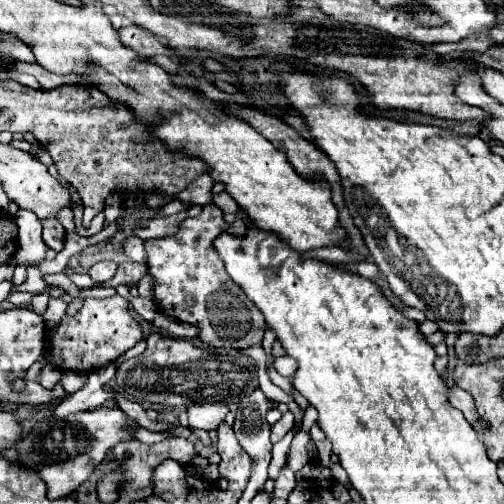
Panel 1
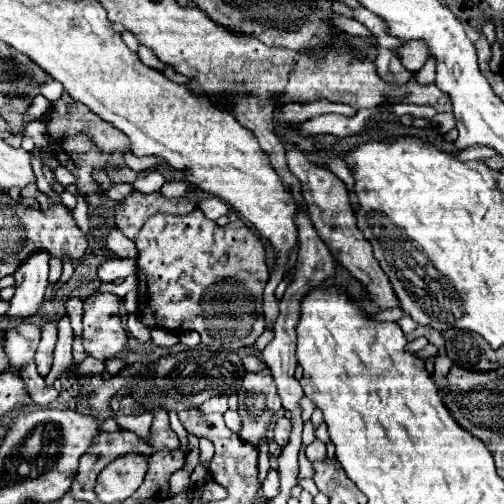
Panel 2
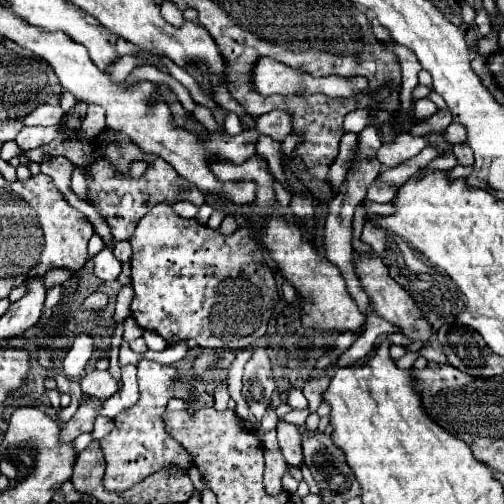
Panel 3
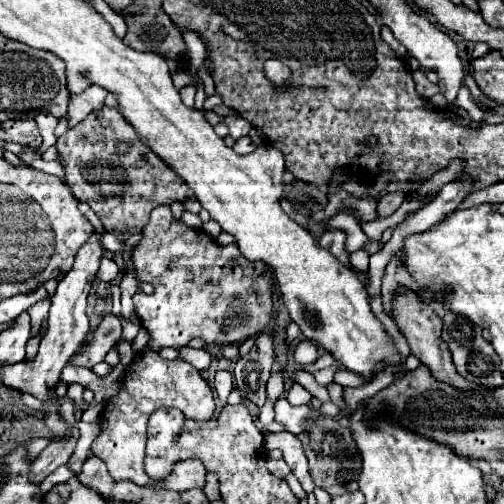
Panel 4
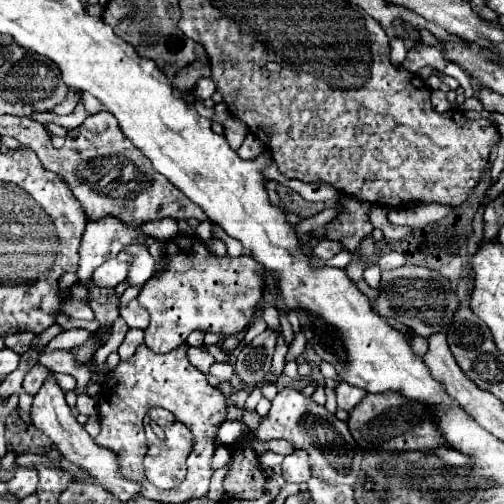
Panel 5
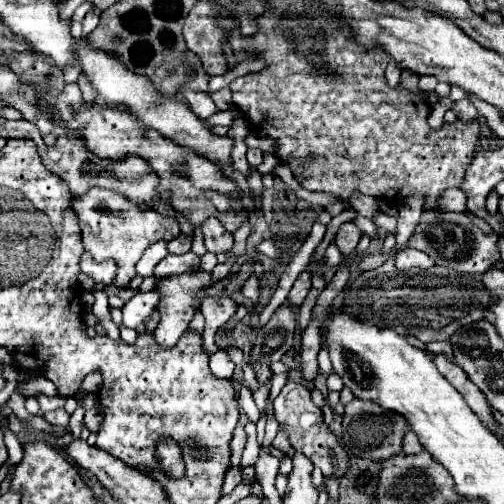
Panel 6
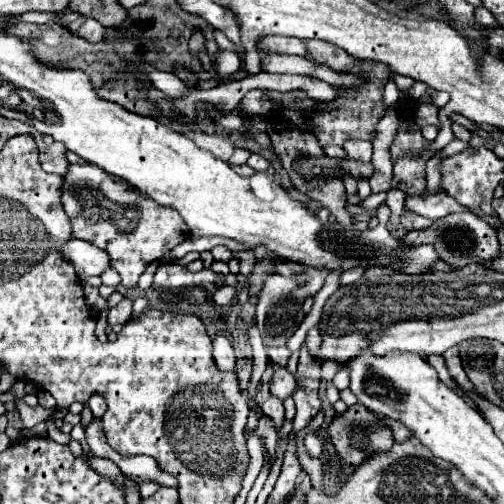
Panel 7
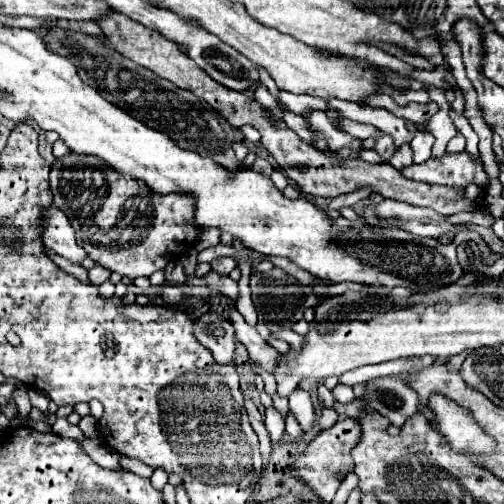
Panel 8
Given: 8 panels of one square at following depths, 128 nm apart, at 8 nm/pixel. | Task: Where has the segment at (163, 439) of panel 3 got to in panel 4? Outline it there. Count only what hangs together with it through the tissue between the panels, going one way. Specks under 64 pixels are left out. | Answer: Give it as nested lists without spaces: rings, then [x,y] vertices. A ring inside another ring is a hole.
[[[138,352],[132,364],[126,368],[122,378],[122,390],[118,396],[104,407],[102,416],[102,434],[92,444],[92,454],[102,458],[108,466],[108,472],[114,480],[130,480],[138,486],[166,488],[166,490],[184,491],[188,488],[202,488],[206,482],[206,470],[197,458],[180,460],[174,466],[174,472],[161,481],[155,481],[144,472],[144,450],[148,442],[146,426],[152,412],[164,406],[174,406],[188,416],[214,414],[214,396],[208,382],[200,372],[182,360],[164,360],[156,352]]]

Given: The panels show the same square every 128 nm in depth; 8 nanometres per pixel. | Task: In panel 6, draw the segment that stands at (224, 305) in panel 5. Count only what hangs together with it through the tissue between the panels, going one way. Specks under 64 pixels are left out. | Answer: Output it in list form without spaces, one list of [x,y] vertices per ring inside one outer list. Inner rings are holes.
[[[244,262],[240,272],[236,274],[228,274],[226,278],[214,282],[210,272],[202,272],[202,270],[194,270],[194,272],[184,272],[178,276],[168,276],[162,278],[158,282],[158,286],[154,288],[154,292],[160,294],[160,302],[156,306],[156,310],[160,312],[160,322],[156,326],[156,330],[152,332],[154,340],[162,346],[162,348],[172,348],[172,344],[178,342],[178,338],[188,330],[188,324],[192,322],[194,314],[200,310],[200,302],[206,296],[234,296],[242,292],[244,282],[248,280],[248,276],[252,274],[252,262]]]

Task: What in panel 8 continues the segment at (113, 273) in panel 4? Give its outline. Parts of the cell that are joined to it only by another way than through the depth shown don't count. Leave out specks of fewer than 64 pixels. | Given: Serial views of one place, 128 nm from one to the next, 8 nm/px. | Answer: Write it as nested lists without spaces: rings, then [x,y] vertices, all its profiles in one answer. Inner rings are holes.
[[[52,206],[44,212],[46,220],[44,220],[44,234],[42,234],[42,242],[48,250],[54,250],[56,254],[64,256],[66,260],[80,264],[84,258],[88,258],[86,250],[82,246],[78,246],[76,236],[74,236],[74,228],[68,220],[68,216],[64,216],[64,212],[60,212],[60,208]]]

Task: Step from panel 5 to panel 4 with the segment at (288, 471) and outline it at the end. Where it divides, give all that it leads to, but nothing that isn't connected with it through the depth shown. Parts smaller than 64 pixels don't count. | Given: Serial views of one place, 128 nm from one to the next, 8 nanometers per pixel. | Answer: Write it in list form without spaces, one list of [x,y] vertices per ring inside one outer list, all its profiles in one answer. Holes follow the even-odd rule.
[[[276,432],[266,436],[266,448],[278,448],[284,454],[284,460],[288,462],[288,466],[292,468],[294,476],[300,480],[302,488],[310,494],[314,490],[314,482],[312,476],[308,472],[308,460],[304,456],[304,448],[300,444],[300,440],[296,436],[292,436],[292,432]]]

